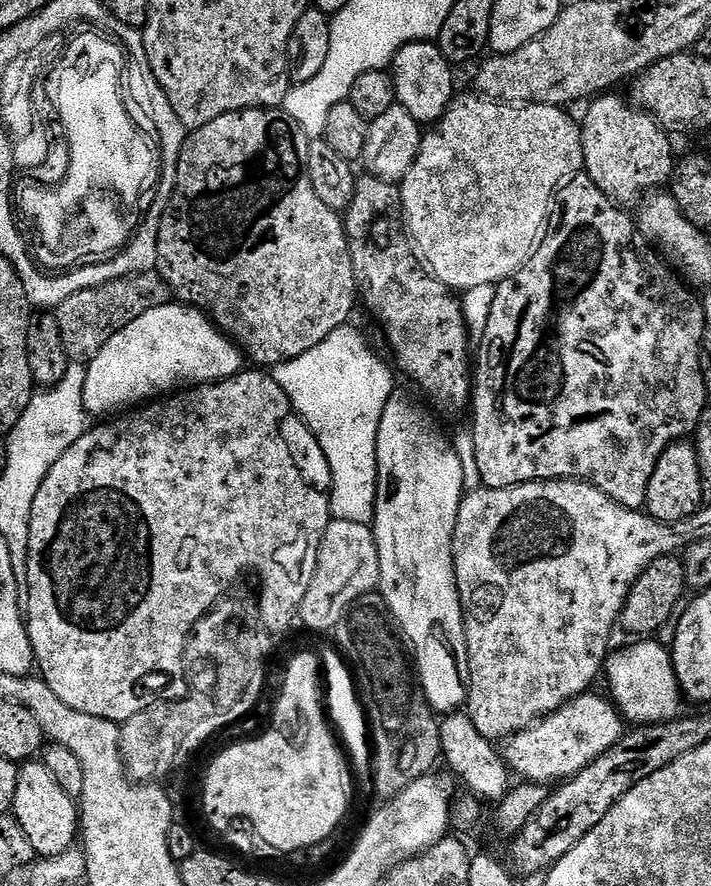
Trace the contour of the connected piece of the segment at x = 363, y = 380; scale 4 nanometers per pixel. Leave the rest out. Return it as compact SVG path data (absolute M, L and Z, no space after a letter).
M353 326L334 330L306 354L274 368L274 379L288 396L295 415L311 429L332 471L331 515L338 520L371 525L376 519L376 435L382 410L394 390L392 372L368 349L364 336Z

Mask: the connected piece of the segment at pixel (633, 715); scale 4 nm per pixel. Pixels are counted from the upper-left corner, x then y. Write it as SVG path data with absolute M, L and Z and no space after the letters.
M640 638L629 648L620 648L607 657L602 668L603 679L608 679L608 692L611 703L616 705L629 725L665 724L681 715L681 693L670 675L670 652L656 641L656 638Z

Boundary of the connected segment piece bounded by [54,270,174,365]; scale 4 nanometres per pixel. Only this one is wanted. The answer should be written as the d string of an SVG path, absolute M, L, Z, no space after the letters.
M145 270L133 276L124 276L120 280L105 280L96 288L84 288L75 292L70 298L63 300L55 309L58 330L61 331L64 353L69 361L87 365L94 359L98 350L110 342L118 330L130 326L134 318L146 314L146 310L154 310L158 306L169 303L174 293L159 271Z

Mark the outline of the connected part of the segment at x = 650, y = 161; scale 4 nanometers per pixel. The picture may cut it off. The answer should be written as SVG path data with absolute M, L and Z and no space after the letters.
M616 94L597 95L587 105L588 113L584 116L583 171L599 188L605 190L652 188L663 180L665 183L674 171L669 133L647 112L635 107L632 109L626 101L612 95Z

